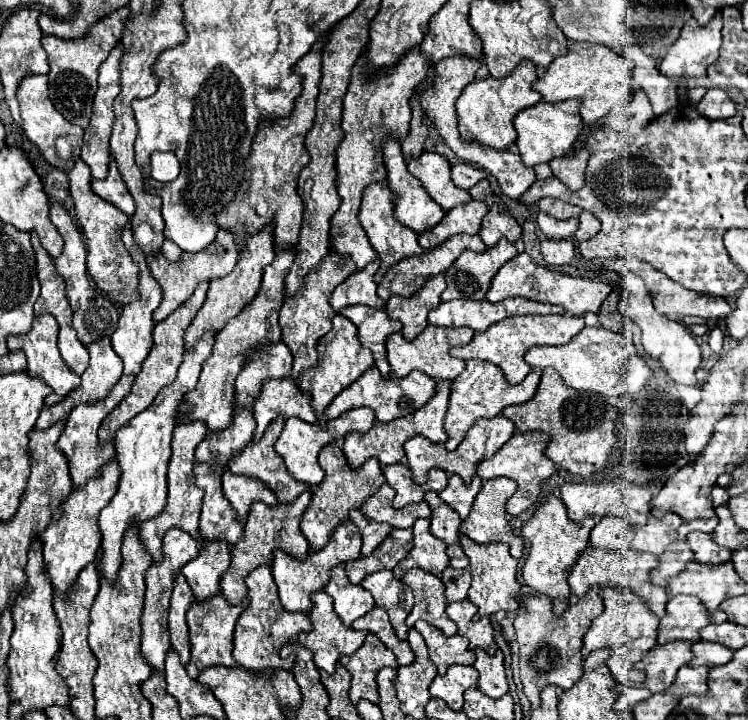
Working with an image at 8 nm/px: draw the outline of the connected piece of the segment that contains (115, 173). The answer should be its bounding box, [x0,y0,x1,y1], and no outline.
[91,159,135,215]

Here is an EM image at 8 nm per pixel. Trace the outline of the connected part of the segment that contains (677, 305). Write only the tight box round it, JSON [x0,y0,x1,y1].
[643,269,731,321]

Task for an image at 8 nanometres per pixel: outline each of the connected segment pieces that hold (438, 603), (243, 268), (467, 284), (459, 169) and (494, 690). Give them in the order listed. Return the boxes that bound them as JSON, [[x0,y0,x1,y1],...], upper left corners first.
[[403,569,457,637],[185,227,275,351],[441,239,517,301],[451,163,487,189],[473,649,509,699]]

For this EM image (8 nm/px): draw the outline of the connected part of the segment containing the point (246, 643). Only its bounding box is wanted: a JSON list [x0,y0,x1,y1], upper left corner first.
[233,567,311,675]

